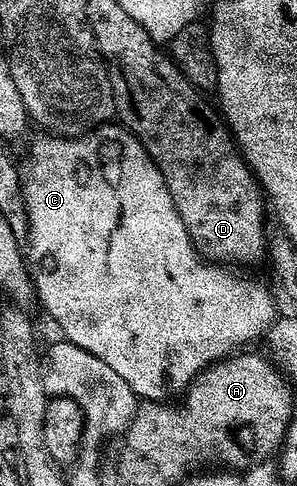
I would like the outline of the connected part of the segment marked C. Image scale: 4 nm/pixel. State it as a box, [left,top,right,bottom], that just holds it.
[21,124,277,402]

